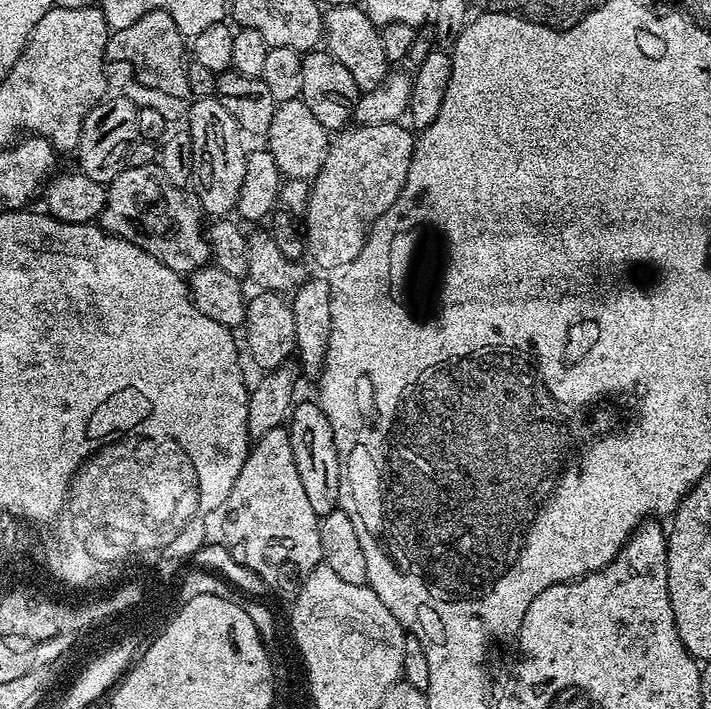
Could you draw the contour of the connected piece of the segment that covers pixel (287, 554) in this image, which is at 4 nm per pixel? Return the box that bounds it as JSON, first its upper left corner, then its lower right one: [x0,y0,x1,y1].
[222,426,324,593]

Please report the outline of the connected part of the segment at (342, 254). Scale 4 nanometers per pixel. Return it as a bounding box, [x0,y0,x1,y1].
[304,125,415,270]

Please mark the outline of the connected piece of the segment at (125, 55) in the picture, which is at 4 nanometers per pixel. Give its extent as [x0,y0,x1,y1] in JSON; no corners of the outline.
[104,10,192,101]

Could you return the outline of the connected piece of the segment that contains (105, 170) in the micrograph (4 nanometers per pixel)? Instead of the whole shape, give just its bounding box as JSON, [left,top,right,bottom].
[74,95,140,185]

